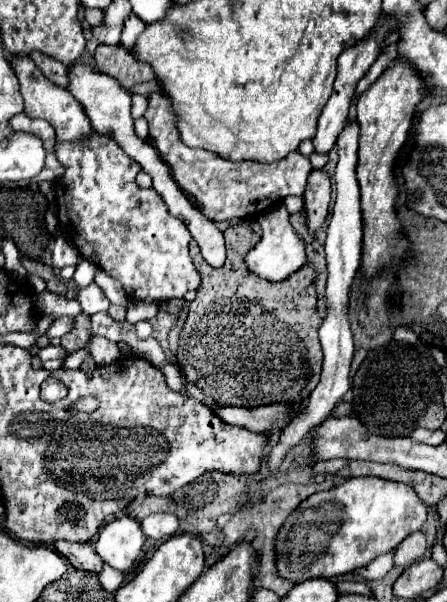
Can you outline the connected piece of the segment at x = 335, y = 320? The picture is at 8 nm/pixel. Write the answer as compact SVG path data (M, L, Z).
M346 120L344 130L340 132L336 146L338 146L338 164L334 170L334 182L336 182L336 206L332 210L330 226L328 226L328 238L326 238L326 262L328 262L328 278L324 288L324 304L326 304L326 316L320 326L320 342L324 350L324 366L320 374L318 386L312 390L310 398L306 400L306 408L292 420L280 434L278 444L284 444L284 448L294 448L312 428L318 428L332 412L332 408L342 400L342 396L348 392L348 372L350 362L354 354L354 342L348 322L348 302L350 302L350 286L356 276L356 270L360 266L360 250L362 250L362 212L360 212L360 188L356 180L356 162L358 162L358 134L360 126L356 120Z

